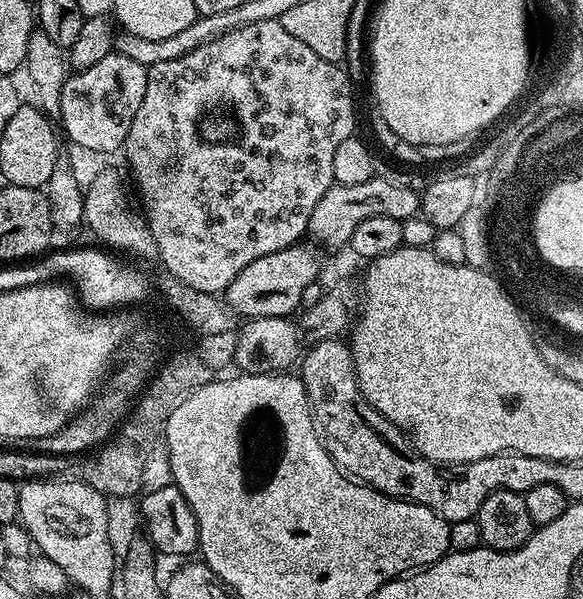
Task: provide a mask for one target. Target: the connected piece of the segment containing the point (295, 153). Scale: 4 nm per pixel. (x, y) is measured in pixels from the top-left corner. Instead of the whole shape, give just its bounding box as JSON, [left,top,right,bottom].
[122,20,357,295]

